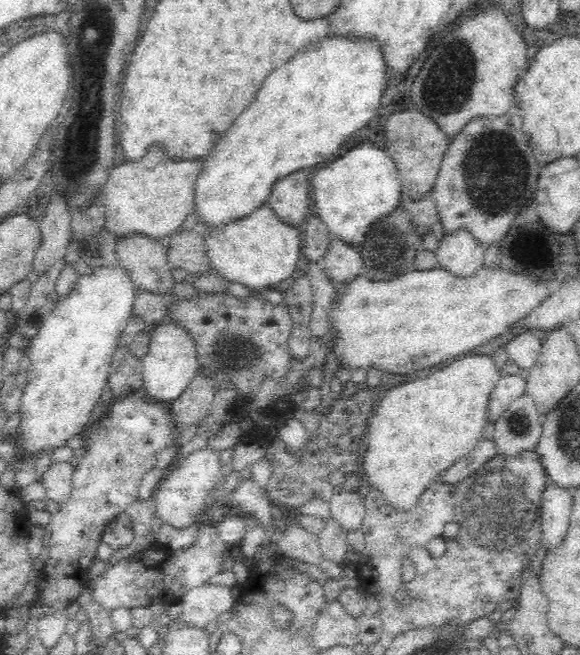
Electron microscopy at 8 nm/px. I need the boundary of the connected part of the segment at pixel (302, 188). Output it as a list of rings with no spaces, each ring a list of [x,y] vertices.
[[[298,168],[270,182],[265,202],[284,222],[298,226],[310,214],[307,180],[304,169]]]

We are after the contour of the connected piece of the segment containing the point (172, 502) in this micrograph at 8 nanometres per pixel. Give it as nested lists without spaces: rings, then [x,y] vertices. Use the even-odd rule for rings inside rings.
[[[205,445],[192,450],[185,459],[181,459],[176,469],[168,473],[167,478],[160,482],[152,498],[157,503],[157,514],[162,524],[168,524],[176,530],[182,530],[193,524],[196,514],[205,506],[204,499],[210,490],[219,485],[220,470],[224,465],[224,450]]]

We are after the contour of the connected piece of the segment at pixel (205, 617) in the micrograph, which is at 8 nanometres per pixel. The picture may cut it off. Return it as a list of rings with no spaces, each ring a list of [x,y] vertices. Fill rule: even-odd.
[[[203,583],[183,595],[182,619],[196,625],[212,626],[214,620],[228,611],[237,598],[237,591],[222,584]]]

